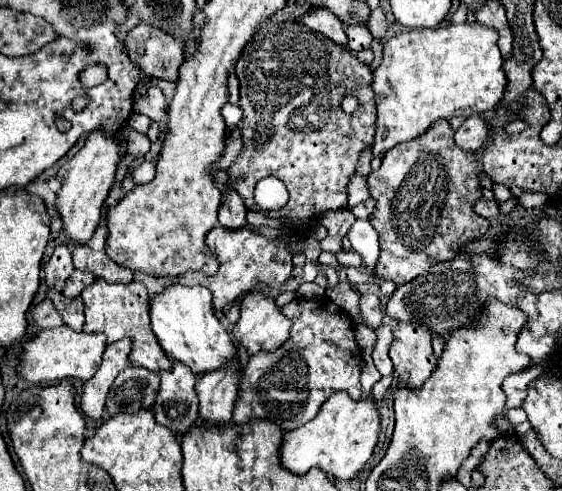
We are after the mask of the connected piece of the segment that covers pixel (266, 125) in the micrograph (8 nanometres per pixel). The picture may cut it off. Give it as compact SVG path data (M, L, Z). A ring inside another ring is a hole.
M263 22L235 62L235 74L241 86L239 106L243 110L243 118L237 122L237 128L243 138L243 148L227 168L229 180L247 208L263 212L271 218L291 218L293 222L301 222L303 230L299 234L305 236L305 226L309 226L315 216L321 216L327 210L345 210L347 206L349 176L355 172L361 150L373 144L375 134L377 110L371 90L373 74L369 66L361 64L351 50L337 48L337 44L305 28L305 24L291 22ZM345 94L351 94L359 100L359 106L353 114L345 114L341 110ZM267 176L279 178L289 190L289 202L281 210L261 210L253 200L255 184Z

